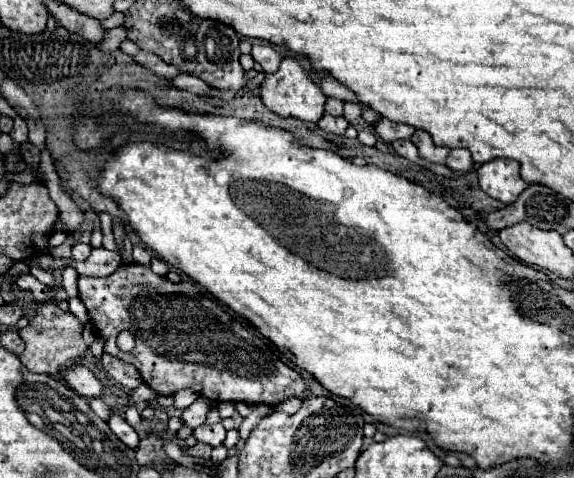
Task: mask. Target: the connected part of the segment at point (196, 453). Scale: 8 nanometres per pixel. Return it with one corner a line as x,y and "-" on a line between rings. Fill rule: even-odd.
197,443
195,447
189,447
185,449
185,455
193,455
193,457
203,457
203,459
209,459
211,457
211,445
207,443

